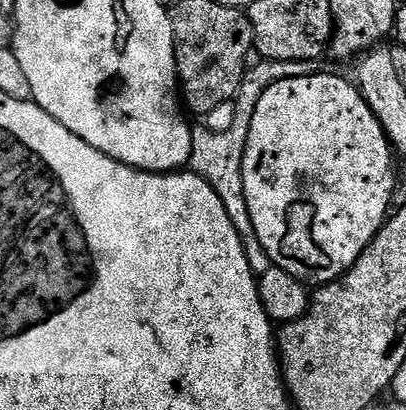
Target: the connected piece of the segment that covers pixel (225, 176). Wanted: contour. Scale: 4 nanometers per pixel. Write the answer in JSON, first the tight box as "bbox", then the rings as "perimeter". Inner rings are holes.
{"bbox":[188,60,322,274],"perimeter":[[[262,60],[259,66],[248,69],[241,83],[241,89],[235,97],[234,120],[226,126],[225,132],[208,132],[199,126],[193,128],[193,145],[188,167],[195,175],[201,176],[223,198],[223,206],[227,206],[227,214],[231,214],[231,222],[235,222],[235,230],[239,230],[241,240],[247,250],[247,262],[251,262],[254,274],[266,272],[270,268],[267,250],[259,242],[255,234],[255,226],[251,226],[251,214],[247,210],[247,198],[243,190],[243,154],[247,150],[247,134],[251,126],[251,114],[255,114],[255,106],[259,106],[259,98],[263,98],[263,90],[267,90],[275,82],[300,76],[316,76],[322,71],[321,60],[307,62],[279,62],[278,60]]]}

